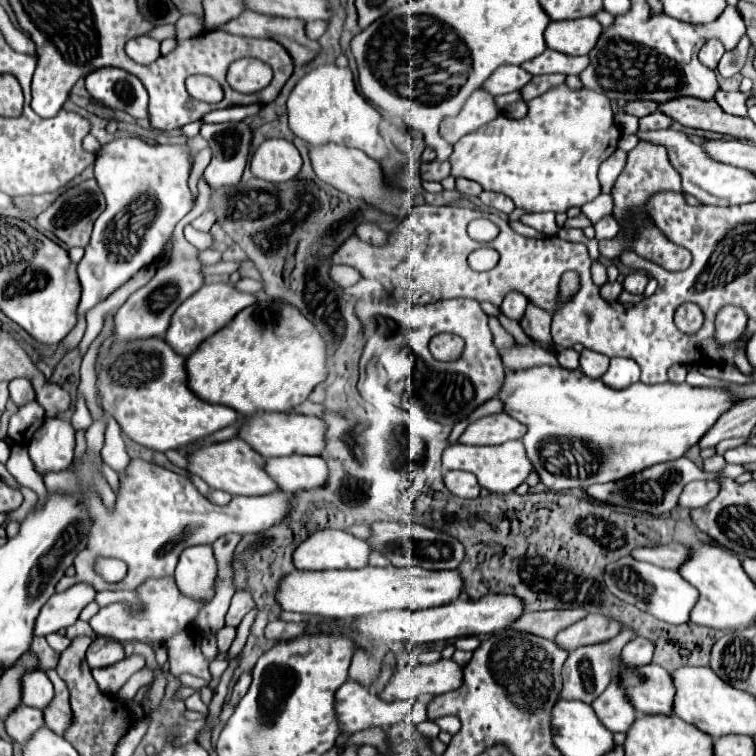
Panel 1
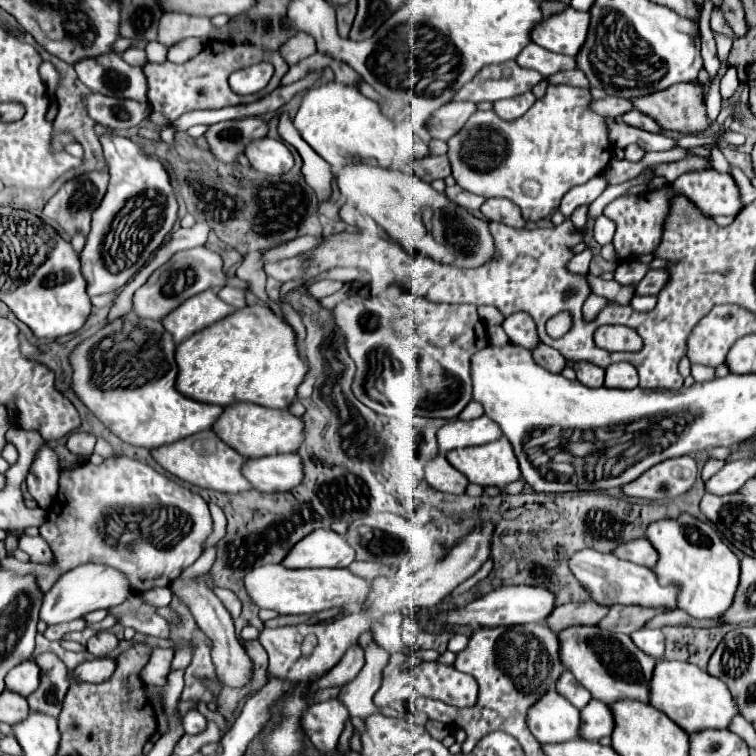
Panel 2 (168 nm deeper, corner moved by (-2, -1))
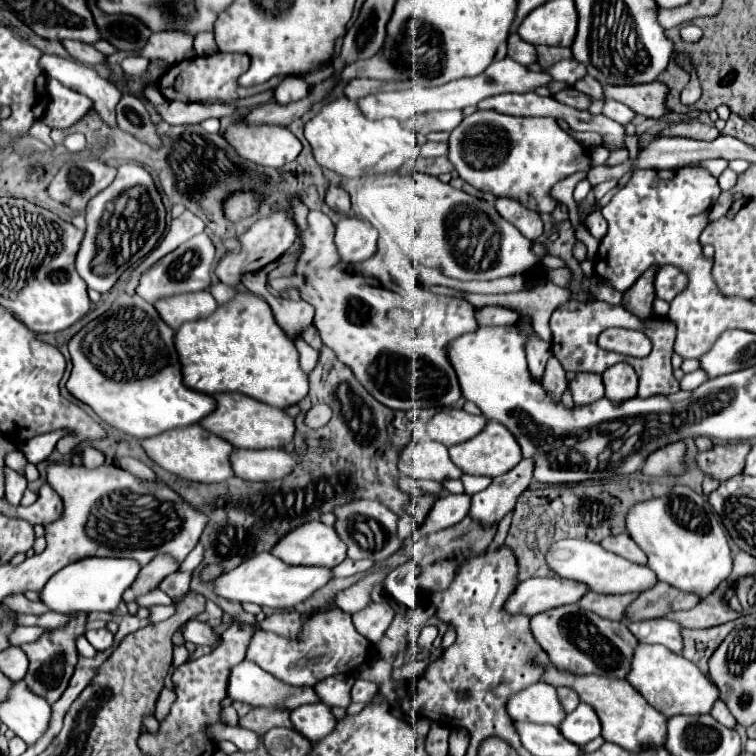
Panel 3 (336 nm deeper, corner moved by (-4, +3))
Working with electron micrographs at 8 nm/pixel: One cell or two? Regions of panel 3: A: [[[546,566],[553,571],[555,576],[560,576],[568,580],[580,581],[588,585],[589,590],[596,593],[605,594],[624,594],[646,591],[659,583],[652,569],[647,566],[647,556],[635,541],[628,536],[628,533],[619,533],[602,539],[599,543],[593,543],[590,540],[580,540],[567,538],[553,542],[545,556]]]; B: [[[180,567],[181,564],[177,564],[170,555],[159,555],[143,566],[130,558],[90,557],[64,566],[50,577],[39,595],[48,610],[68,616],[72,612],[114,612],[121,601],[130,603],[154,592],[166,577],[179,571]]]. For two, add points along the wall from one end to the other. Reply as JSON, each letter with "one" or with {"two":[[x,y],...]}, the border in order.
{"A":{"two":[[600,544],[603,548],[632,562],[646,565]]},"B":{"two":[[142,566],[134,582],[122,594],[123,599]]}}

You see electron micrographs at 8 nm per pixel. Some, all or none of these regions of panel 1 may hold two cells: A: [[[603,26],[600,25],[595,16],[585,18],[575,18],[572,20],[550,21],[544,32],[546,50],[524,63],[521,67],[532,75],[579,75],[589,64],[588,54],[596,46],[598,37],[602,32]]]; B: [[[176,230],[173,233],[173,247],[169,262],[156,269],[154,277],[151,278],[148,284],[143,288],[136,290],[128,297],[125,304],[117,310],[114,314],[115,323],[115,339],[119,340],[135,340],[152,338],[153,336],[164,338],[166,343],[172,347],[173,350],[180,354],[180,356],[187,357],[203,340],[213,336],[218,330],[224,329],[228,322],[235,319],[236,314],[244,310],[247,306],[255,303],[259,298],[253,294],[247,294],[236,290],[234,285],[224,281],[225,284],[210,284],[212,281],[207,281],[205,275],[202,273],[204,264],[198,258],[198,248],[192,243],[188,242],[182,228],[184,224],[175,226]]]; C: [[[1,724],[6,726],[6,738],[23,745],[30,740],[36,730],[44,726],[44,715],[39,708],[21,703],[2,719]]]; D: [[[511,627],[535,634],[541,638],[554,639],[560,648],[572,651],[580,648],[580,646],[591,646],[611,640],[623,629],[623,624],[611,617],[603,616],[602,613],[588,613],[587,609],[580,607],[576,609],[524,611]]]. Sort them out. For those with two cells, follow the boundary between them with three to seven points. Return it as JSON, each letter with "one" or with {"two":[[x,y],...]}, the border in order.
{"A":{"two":[[547,48],[550,47],[570,55],[587,55]]},"B":{"two":[[206,280],[173,312],[164,337]]},"C":"one","D":{"two":[[589,613],[561,630],[552,638]]}}

